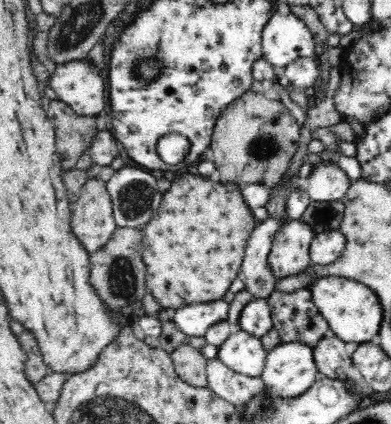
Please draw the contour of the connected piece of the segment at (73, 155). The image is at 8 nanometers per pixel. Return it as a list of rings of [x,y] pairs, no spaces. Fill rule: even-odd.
[[[58,98],[48,104],[47,115],[54,125],[57,153],[63,169],[75,169],[78,158],[89,150],[98,132],[97,116],[80,116]]]

